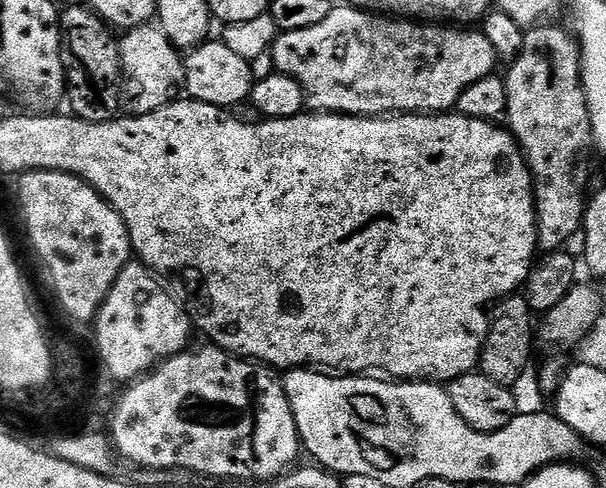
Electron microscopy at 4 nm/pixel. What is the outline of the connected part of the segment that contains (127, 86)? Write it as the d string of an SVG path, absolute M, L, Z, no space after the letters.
M153 24L141 25L137 28L128 29L122 36L123 40L118 41L118 52L120 54L120 76L118 77L118 107L122 113L130 116L142 116L143 114L153 113L155 110L161 109L163 106L172 103L178 97L180 90L185 82L185 66L178 49L170 42L165 35L162 34L160 27Z

